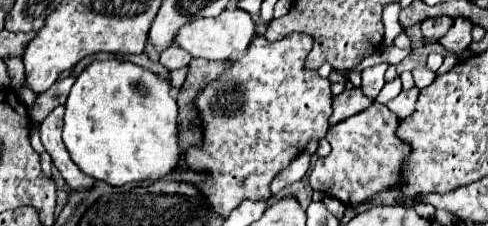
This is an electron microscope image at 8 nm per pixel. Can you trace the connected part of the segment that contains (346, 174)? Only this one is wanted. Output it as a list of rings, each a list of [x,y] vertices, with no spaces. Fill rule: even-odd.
[[[374,102],[364,112],[342,120],[338,126],[332,126],[326,134],[332,152],[326,158],[318,158],[314,164],[310,172],[310,186],[340,200],[346,206],[362,204],[374,194],[392,188],[400,180],[402,162],[408,156],[408,146],[396,136],[396,128],[398,118],[378,102]]]

